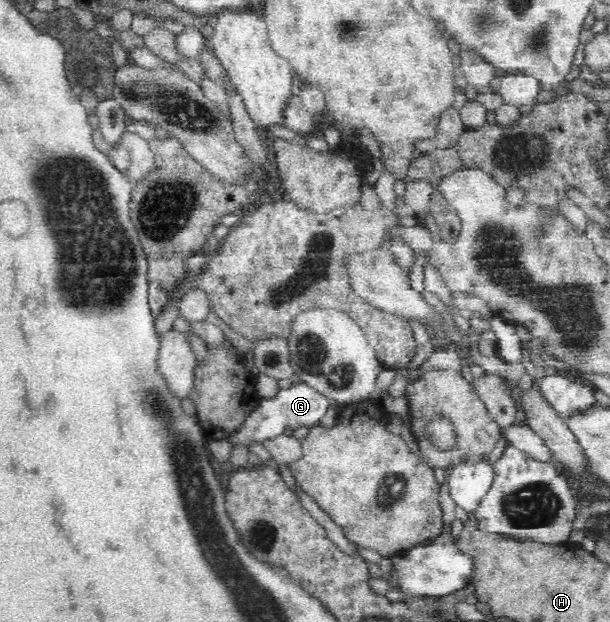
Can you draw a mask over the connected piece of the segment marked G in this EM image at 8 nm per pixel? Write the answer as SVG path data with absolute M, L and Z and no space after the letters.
M292 383L289 388L279 389L274 398L262 398L260 406L245 418L242 426L239 426L235 432L234 438L227 439L228 444L232 446L232 450L236 450L236 446L242 446L248 450L252 442L263 444L266 440L282 434L286 428L296 430L300 427L312 427L329 411L329 404L330 400L327 396L306 383Z

